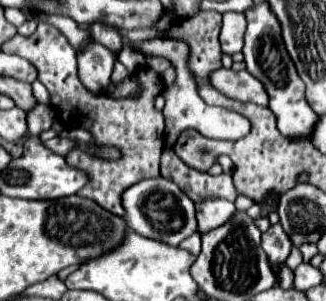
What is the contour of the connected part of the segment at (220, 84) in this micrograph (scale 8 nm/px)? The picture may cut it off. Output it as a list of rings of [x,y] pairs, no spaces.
[[[218,69],[216,73],[210,75],[210,83],[226,97],[256,103],[256,105],[268,105],[268,95],[264,91],[264,85],[248,71],[236,73],[228,69]]]

